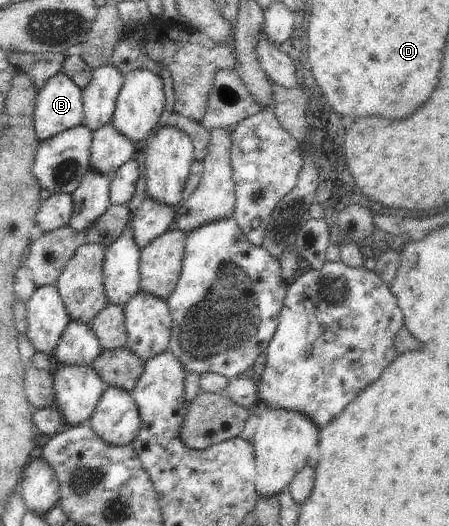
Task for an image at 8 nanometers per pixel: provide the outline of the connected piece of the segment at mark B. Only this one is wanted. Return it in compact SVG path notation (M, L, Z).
M64 73L53 76L37 92L35 133L40 143L82 122L82 89Z

